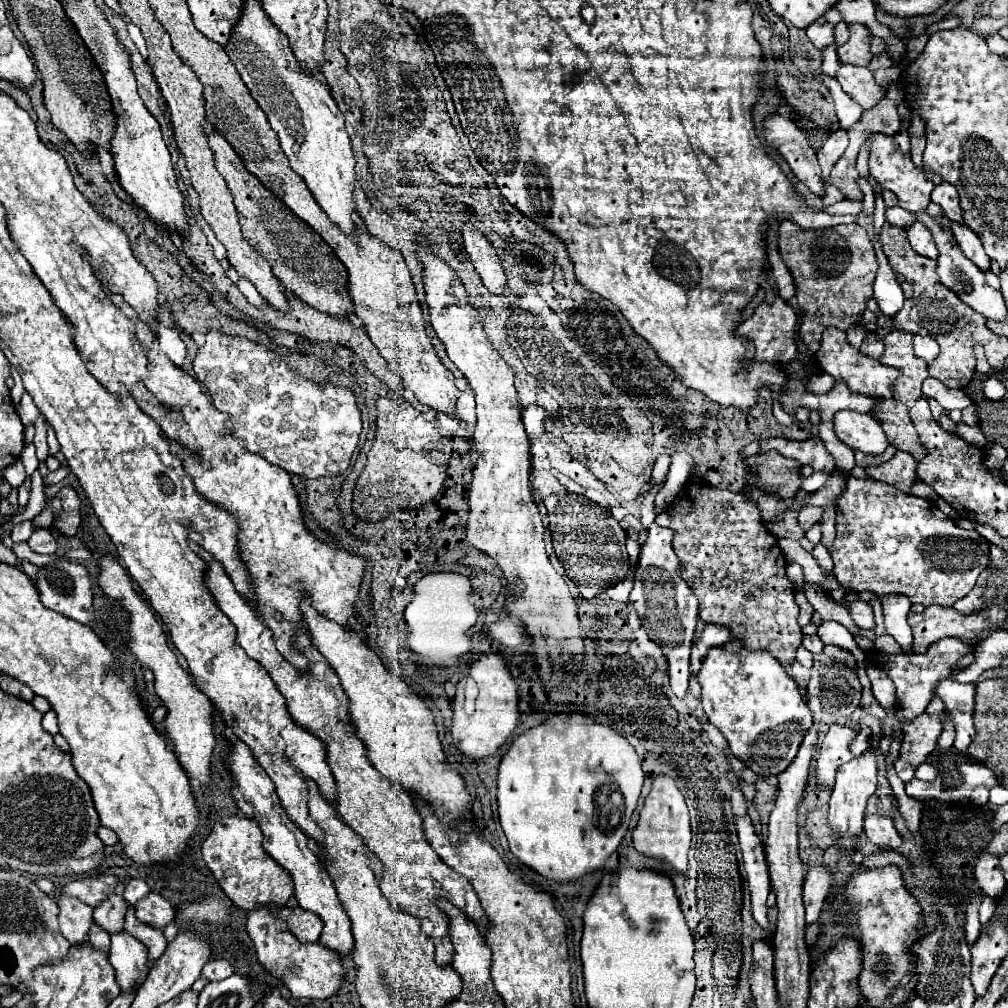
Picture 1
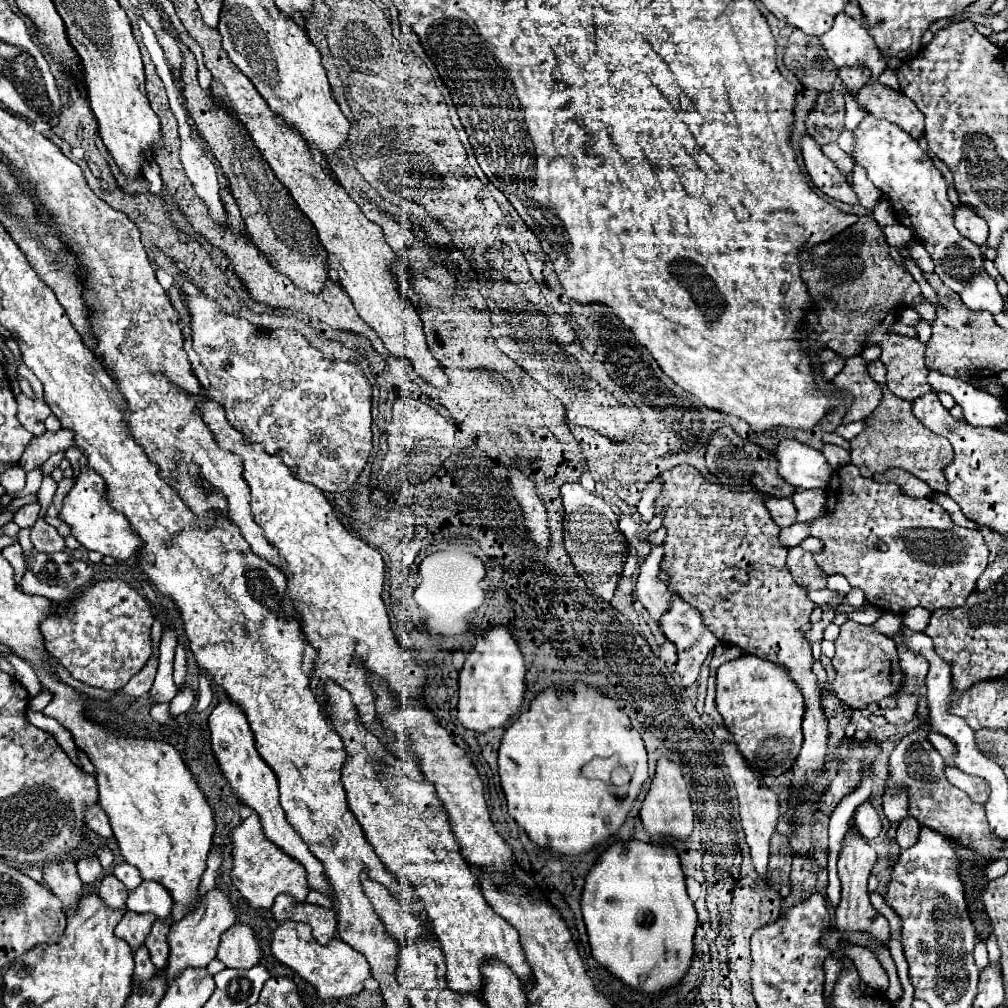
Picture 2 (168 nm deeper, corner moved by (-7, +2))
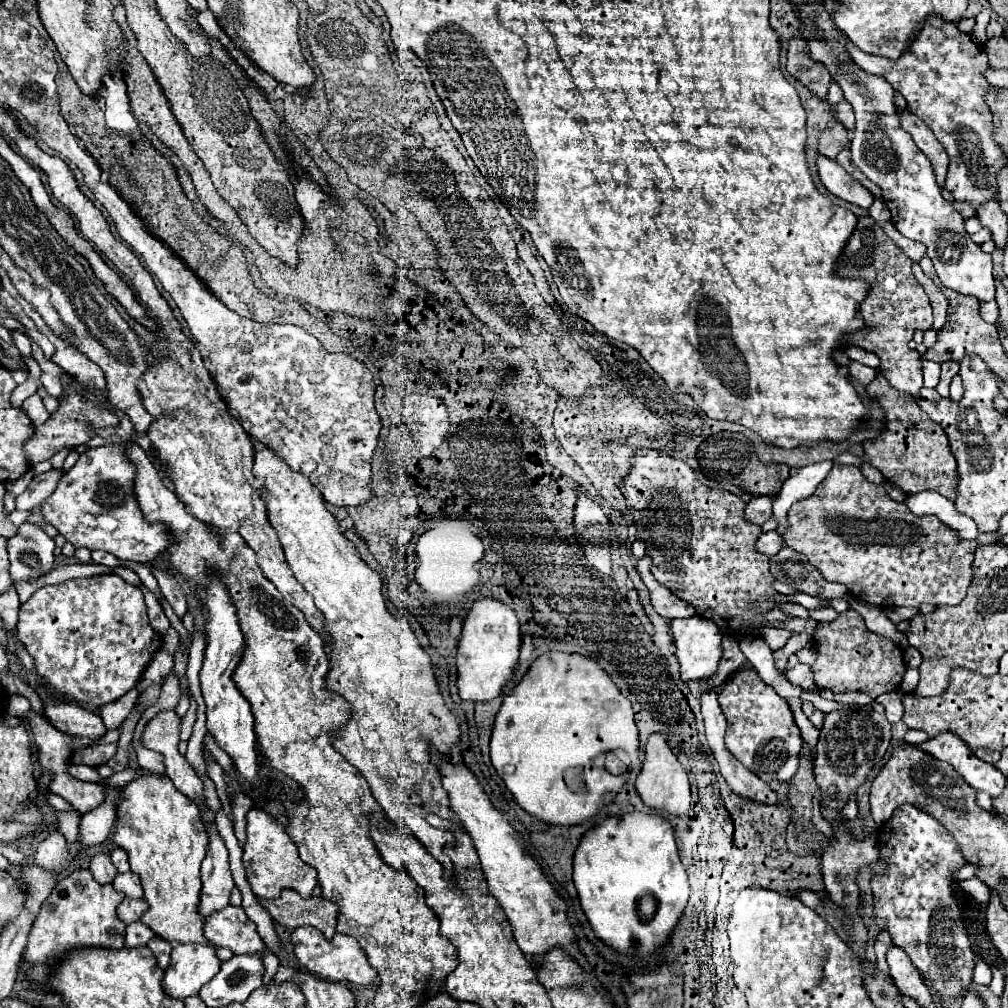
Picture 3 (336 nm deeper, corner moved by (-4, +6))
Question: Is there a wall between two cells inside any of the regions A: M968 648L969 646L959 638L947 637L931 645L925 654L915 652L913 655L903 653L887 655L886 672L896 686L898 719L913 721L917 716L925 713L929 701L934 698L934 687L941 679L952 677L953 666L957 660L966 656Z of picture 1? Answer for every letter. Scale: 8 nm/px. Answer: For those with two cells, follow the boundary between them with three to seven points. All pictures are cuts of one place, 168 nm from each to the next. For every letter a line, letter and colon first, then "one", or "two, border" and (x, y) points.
A: one

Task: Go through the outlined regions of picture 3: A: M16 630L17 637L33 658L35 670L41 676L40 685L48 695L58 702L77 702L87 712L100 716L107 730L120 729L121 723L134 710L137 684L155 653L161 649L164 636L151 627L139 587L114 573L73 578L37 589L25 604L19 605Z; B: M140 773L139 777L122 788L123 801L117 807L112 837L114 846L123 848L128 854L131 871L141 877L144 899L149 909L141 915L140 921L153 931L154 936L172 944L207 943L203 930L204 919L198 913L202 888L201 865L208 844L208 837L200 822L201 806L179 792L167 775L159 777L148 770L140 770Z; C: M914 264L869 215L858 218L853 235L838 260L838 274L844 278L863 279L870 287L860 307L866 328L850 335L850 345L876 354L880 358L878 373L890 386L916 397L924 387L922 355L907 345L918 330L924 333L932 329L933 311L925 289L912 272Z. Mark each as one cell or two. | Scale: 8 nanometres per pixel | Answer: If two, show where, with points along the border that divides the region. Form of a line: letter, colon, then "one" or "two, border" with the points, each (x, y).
A: two, border (135, 688), (133, 687), (117, 699), (106, 703), (98, 711), (98, 715)
B: one
C: one

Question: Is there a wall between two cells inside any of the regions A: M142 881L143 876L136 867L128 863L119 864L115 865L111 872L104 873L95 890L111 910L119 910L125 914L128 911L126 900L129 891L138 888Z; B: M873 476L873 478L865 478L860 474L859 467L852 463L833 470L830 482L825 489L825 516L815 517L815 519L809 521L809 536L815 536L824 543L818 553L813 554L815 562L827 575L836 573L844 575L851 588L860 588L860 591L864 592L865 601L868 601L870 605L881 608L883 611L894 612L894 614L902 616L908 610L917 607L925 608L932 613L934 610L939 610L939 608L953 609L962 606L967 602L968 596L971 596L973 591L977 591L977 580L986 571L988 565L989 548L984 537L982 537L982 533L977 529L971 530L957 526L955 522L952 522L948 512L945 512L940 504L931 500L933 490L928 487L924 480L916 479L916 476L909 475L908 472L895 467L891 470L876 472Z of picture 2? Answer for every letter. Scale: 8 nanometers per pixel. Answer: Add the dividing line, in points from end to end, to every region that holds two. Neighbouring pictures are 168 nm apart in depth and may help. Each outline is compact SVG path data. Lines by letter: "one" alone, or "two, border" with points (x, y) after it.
A: two, border (112, 871), (112, 874), (128, 891)
B: two, border (872, 478), (882, 482), (893, 482), (907, 495), (930, 497)

